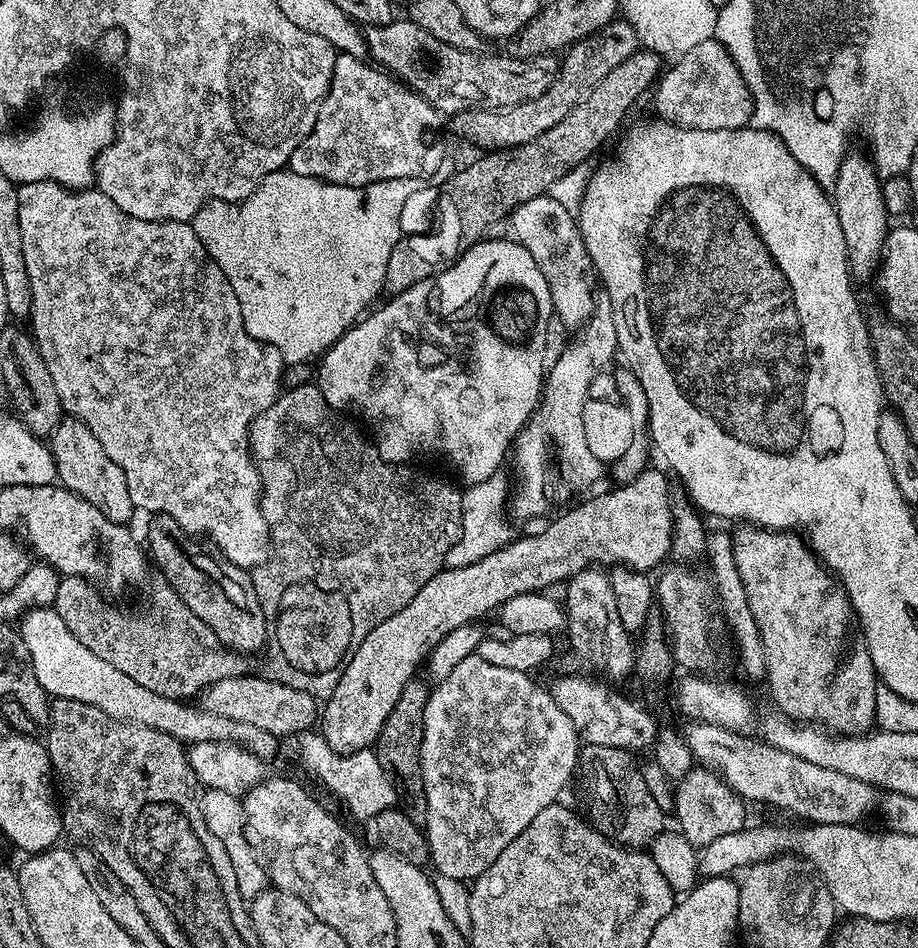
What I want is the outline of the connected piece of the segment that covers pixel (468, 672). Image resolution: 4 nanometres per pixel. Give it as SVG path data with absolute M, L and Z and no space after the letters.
M473 654L462 658L462 662L458 662L458 666L450 670L450 678L439 681L428 693L420 755L422 782L426 790L426 818L422 827L428 838L431 867L436 867L435 871L439 875L465 882L471 882L481 876L490 866L490 862L494 862L494 858L498 858L498 854L502 854L502 850L506 850L506 846L510 846L510 842L514 842L514 838L518 838L518 834L522 834L522 830L526 830L526 826L534 822L541 810L546 810L546 806L557 803L563 797L560 795L563 794L568 779L577 771L582 741L576 732L574 722L566 718L566 710L558 706L555 695L549 689L547 692L546 689L539 688L532 679L527 672L506 670L506 666L494 666L493 663L486 662L486 658Z

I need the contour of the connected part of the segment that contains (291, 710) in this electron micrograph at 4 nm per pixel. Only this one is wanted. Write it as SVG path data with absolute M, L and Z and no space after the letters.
M231 676L214 682L202 693L202 706L214 714L222 714L224 718L238 722L250 722L250 726L258 726L258 730L266 730L277 738L295 737L307 732L317 723L318 700L306 690L298 690L294 686L282 683L281 680L264 676Z

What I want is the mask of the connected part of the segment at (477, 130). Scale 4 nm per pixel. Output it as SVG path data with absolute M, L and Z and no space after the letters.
M617 18L609 22L602 30L590 34L586 38L576 41L563 53L560 60L560 73L544 94L538 94L538 98L530 98L526 102L518 102L514 106L502 106L501 108L471 108L465 112L457 112L451 117L452 132L456 136L461 136L468 144L473 144L480 150L499 150L502 148L517 148L534 138L538 134L546 134L550 126L558 126L582 98L610 74L610 70L615 70L630 54L634 54L640 48L640 40L636 37L634 26L630 26L628 21Z

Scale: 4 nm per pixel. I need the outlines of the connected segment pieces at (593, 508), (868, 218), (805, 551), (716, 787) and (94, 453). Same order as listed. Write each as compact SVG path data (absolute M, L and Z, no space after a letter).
M649 466L638 474L638 478L615 487L562 513L541 532L524 536L521 540L520 537L514 538L505 548L499 548L494 554L486 554L486 558L478 562L470 562L470 566L446 566L434 574L434 578L430 578L430 582L426 582L426 586L422 586L422 590L418 590L418 594L414 594L414 598L410 598L410 602L406 602L398 614L390 614L386 622L378 622L378 626L374 626L374 630L362 638L362 646L354 650L354 658L350 658L346 670L342 670L338 686L334 686L334 690L323 701L318 728L324 741L336 752L361 752L364 748L372 748L406 682L413 680L419 668L421 671L434 646L438 646L438 642L442 642L450 630L483 621L487 612L495 613L510 598L527 592L544 592L551 589L552 585L569 581L574 574L593 566L623 566L646 573L651 573L652 568L659 569L672 551L674 503L667 478L655 466Z
M867 155L845 156L830 195L836 205L838 222L842 222L842 235L846 238L848 269L857 281L877 275L878 265L884 252L884 240L890 231L888 208L884 205L884 188L875 164Z
M747 522L741 523L737 528L740 529L731 533L734 562L738 566L738 574L742 578L742 586L746 590L746 602L750 602L750 614L754 614L754 622L758 626L758 634L762 638L762 646L766 654L766 681L768 680L768 688L772 691L772 700L777 706L775 709L781 715L799 723L821 724L841 735L863 735L875 725L878 677L868 653L868 647L864 645L857 629L853 627L852 604L848 601L848 595L844 592L840 581L820 563L819 556L808 547L807 543L795 531L762 528Z
M693 766L685 774L683 780L675 787L676 807L674 817L678 823L678 831L695 844L697 849L705 848L714 838L722 838L722 834L734 834L746 827L744 820L745 801L711 768Z
M65 415L52 431L50 447L56 467L56 479L63 487L86 498L90 506L98 506L98 510L102 510L106 518L123 525L129 523L128 519L134 515L134 509L130 502L130 486L126 486L126 474L122 474L122 466L118 466L118 462L114 462L114 458L110 458L106 450L102 450L102 442L98 442L98 438L90 434L81 420Z

